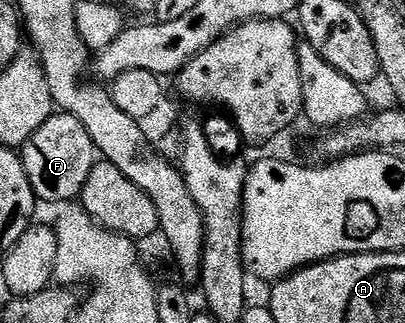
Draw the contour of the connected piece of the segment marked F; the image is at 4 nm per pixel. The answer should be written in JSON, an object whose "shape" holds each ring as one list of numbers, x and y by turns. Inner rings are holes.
{"shape":[[55,111,45,123,41,123,41,127,37,127,37,131,33,131,33,135,29,135,21,147,21,156,25,175,29,175,36,198,40,202,52,201,55,207,59,207,78,198,89,171,95,166,97,150,93,139,89,139,89,131,85,131,85,123,73,119,73,115]]}

